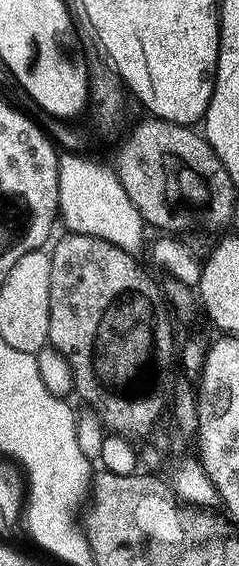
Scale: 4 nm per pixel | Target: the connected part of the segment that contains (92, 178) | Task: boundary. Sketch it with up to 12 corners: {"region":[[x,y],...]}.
{"region":[[59,158],[58,213],[71,233],[137,256],[146,224],[113,168]]}

